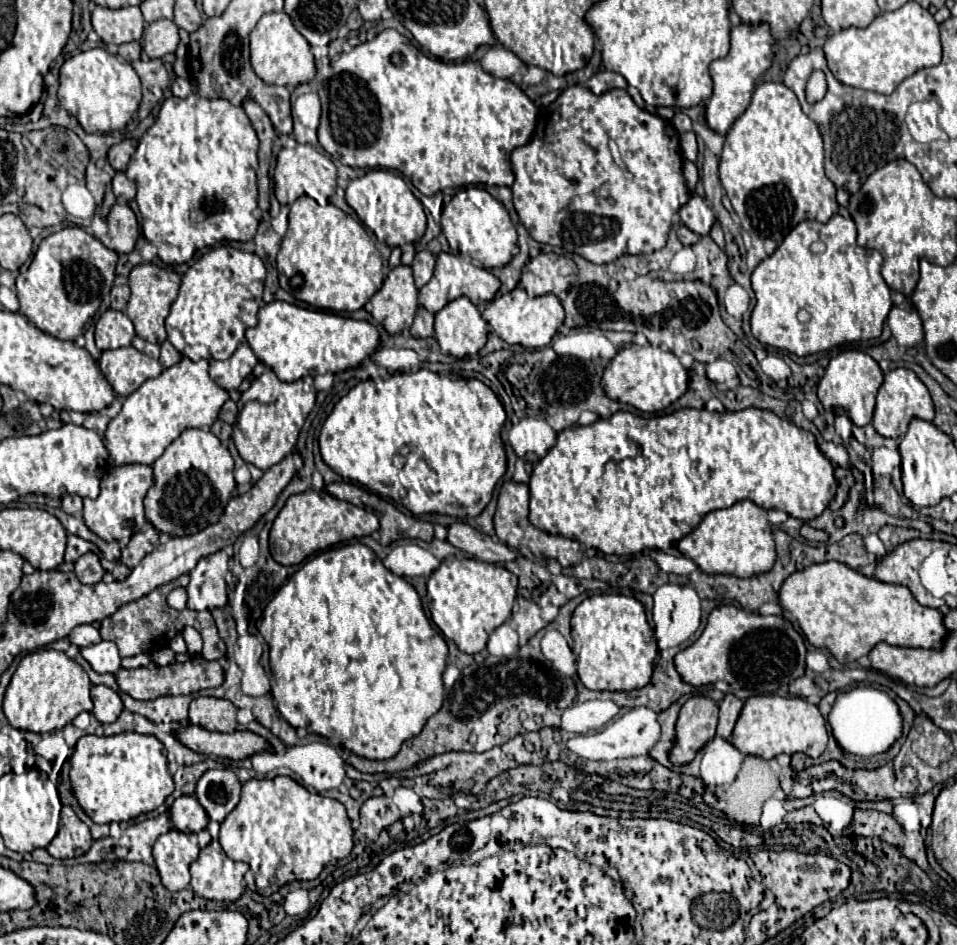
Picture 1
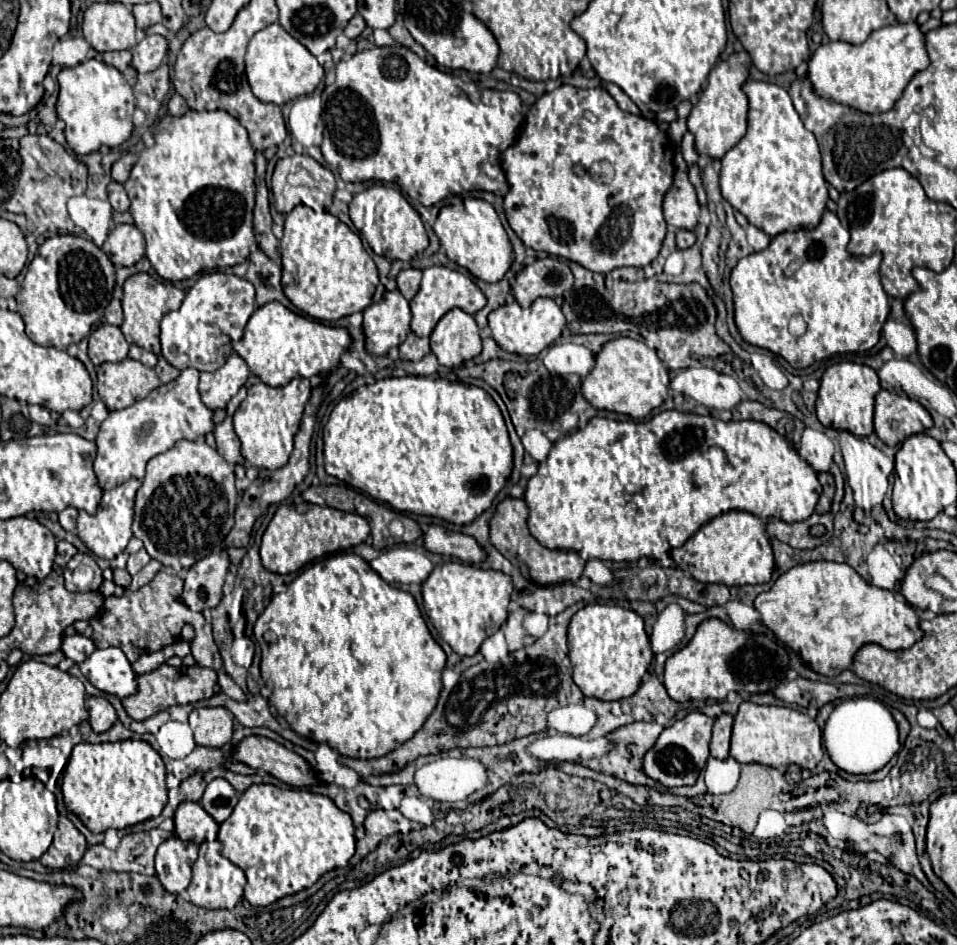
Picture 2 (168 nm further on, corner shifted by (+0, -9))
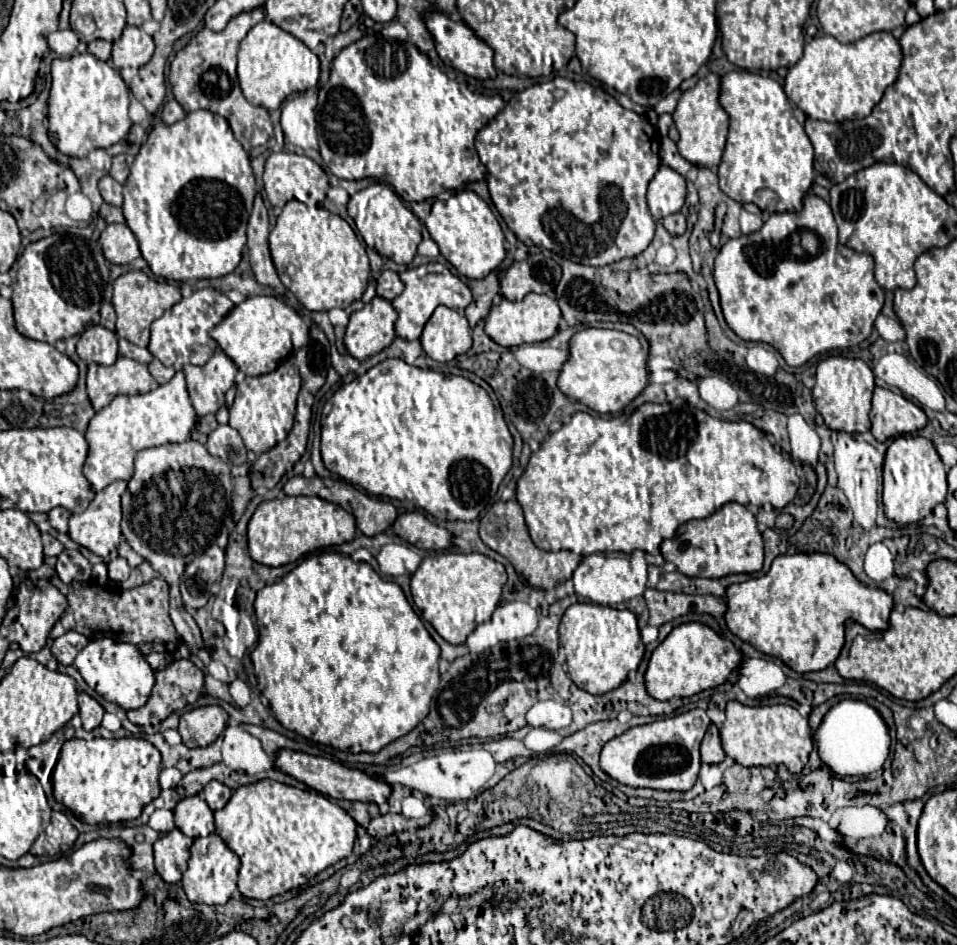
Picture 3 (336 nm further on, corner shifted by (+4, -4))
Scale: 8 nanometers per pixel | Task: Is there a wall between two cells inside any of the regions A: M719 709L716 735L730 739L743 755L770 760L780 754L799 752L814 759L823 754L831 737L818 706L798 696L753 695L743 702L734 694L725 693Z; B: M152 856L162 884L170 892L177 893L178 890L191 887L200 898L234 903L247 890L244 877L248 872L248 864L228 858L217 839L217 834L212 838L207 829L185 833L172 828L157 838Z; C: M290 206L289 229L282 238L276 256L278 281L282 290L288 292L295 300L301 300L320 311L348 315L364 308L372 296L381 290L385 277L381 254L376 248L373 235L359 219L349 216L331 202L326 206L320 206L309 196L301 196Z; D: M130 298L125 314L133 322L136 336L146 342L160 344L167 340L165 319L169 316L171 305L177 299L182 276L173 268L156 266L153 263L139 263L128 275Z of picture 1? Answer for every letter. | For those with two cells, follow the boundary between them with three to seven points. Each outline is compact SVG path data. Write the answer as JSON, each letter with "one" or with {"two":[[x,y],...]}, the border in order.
{"A":{"two":[[744,702],[733,726],[730,738]]},"B":{"two":[[212,838],[189,866],[190,886]]},"C":"one","D":"one"}

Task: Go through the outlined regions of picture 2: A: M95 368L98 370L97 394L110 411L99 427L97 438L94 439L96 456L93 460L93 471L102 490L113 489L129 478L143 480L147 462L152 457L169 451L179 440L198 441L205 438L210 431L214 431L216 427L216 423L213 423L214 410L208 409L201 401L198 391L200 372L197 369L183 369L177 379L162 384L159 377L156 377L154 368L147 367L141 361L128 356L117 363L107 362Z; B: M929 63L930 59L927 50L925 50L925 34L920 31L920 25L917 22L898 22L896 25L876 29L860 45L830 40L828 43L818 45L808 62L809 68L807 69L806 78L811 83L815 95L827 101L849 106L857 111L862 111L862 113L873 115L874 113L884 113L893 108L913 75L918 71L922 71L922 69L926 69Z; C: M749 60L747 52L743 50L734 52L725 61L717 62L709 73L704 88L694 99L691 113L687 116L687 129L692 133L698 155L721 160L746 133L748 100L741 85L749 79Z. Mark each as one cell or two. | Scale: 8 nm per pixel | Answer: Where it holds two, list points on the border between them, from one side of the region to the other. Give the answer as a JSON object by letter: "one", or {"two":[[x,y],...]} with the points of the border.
{"A":{"two":[[162,384],[151,390],[143,398],[136,400],[128,406],[110,412]]},"B":"one","C":"one"}

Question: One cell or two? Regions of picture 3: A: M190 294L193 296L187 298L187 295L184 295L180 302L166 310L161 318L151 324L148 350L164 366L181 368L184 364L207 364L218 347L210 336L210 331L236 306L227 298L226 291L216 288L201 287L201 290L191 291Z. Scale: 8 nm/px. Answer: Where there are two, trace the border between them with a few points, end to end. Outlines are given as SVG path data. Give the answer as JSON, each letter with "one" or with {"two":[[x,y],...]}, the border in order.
{"A":"one"}

